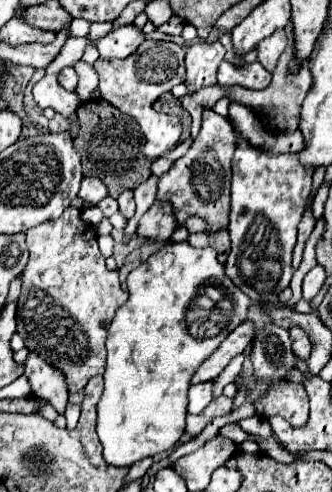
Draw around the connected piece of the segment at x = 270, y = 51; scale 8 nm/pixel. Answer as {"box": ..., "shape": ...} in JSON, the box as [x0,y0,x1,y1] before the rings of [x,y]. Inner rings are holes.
{"box":[256,29,286,71],"shape":[[[278,29],[274,31],[270,37],[266,37],[256,49],[258,49],[258,61],[264,65],[266,71],[274,71],[276,69],[276,63],[278,63],[278,57],[284,53],[286,49],[286,33],[284,29]]]}

